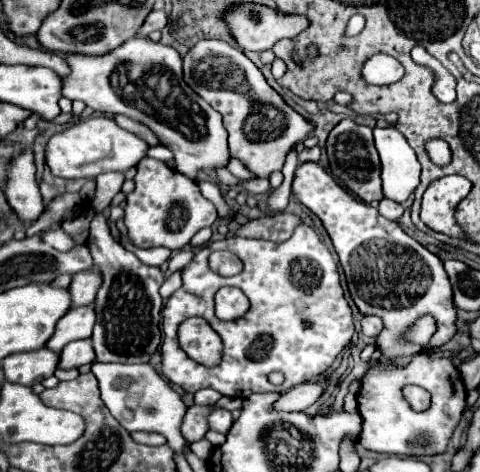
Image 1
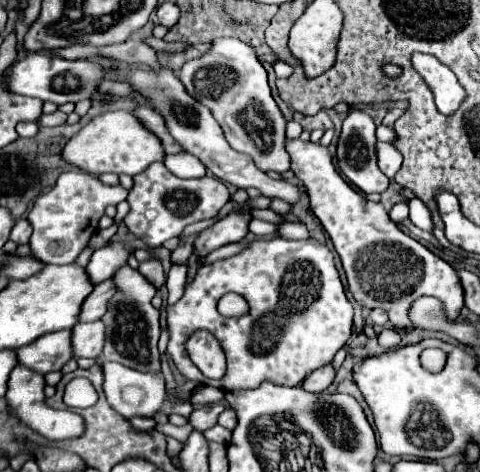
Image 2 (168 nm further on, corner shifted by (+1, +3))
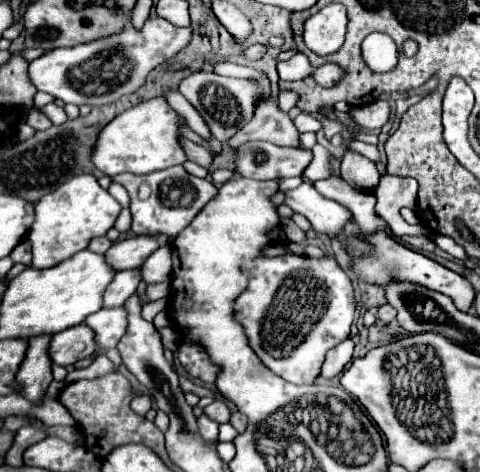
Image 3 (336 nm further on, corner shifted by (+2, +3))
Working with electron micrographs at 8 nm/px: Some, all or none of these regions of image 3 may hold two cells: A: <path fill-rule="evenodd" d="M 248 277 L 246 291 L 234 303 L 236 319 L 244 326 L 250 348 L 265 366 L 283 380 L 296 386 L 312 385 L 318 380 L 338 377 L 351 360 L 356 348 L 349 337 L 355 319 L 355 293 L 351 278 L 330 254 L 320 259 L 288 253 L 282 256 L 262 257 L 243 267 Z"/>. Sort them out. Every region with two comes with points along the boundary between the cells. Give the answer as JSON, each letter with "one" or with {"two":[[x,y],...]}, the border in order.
{"A":{"two":[[348,337],[342,339],[325,355],[318,374],[320,379]]}}

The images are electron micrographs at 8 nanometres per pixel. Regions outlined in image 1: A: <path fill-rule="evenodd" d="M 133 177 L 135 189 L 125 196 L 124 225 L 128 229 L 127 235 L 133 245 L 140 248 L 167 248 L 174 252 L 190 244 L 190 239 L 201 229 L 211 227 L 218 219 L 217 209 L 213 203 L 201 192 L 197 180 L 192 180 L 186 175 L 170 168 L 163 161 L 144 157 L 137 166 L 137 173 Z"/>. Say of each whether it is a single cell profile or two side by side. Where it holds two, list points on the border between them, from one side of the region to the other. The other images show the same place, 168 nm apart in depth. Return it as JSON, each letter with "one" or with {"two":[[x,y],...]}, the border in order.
{"A":"one"}

